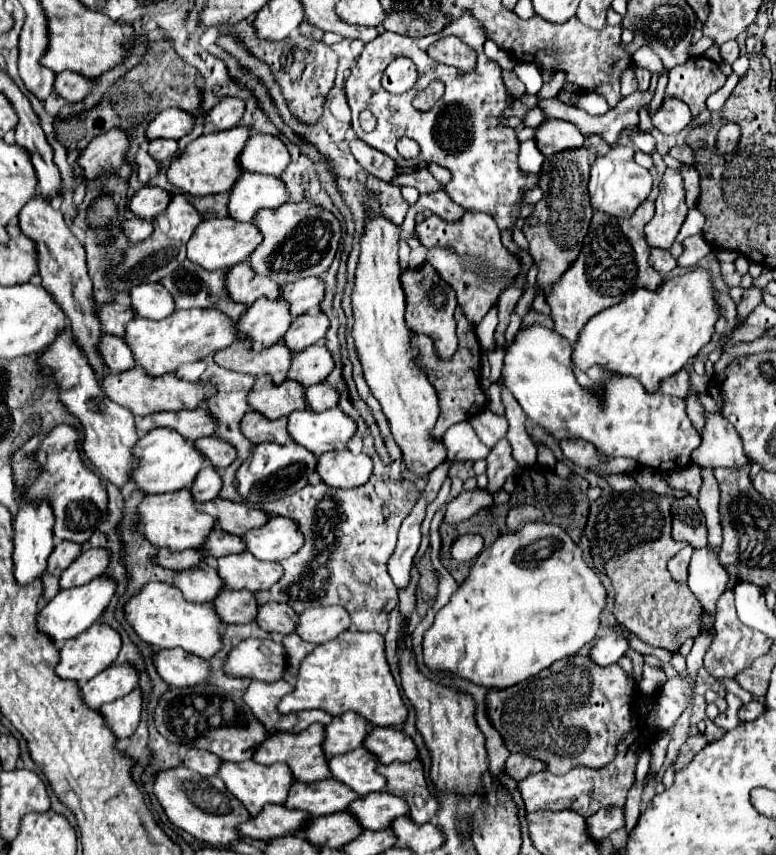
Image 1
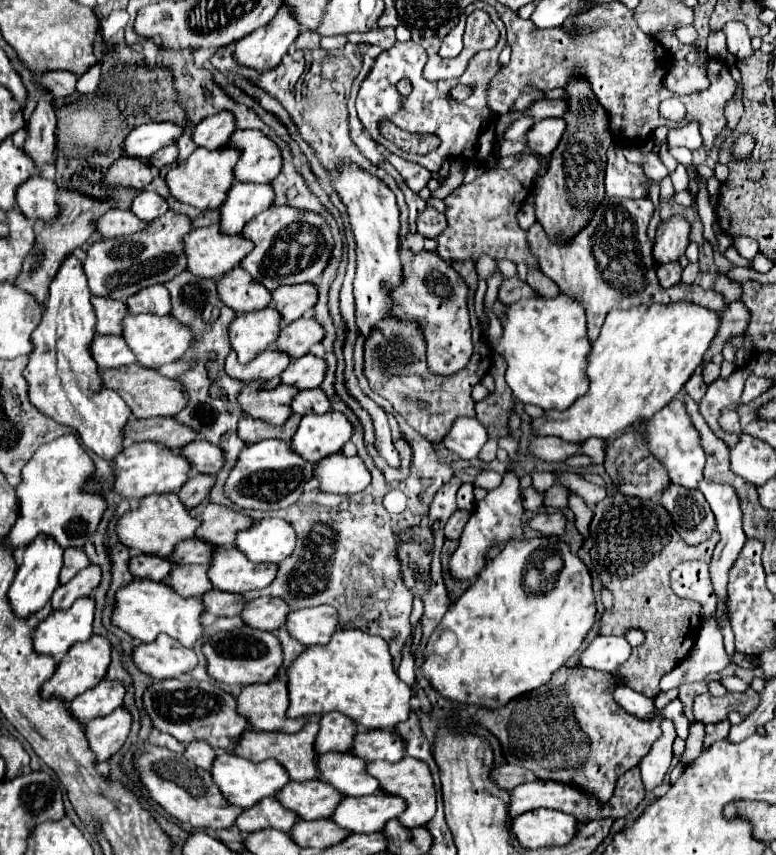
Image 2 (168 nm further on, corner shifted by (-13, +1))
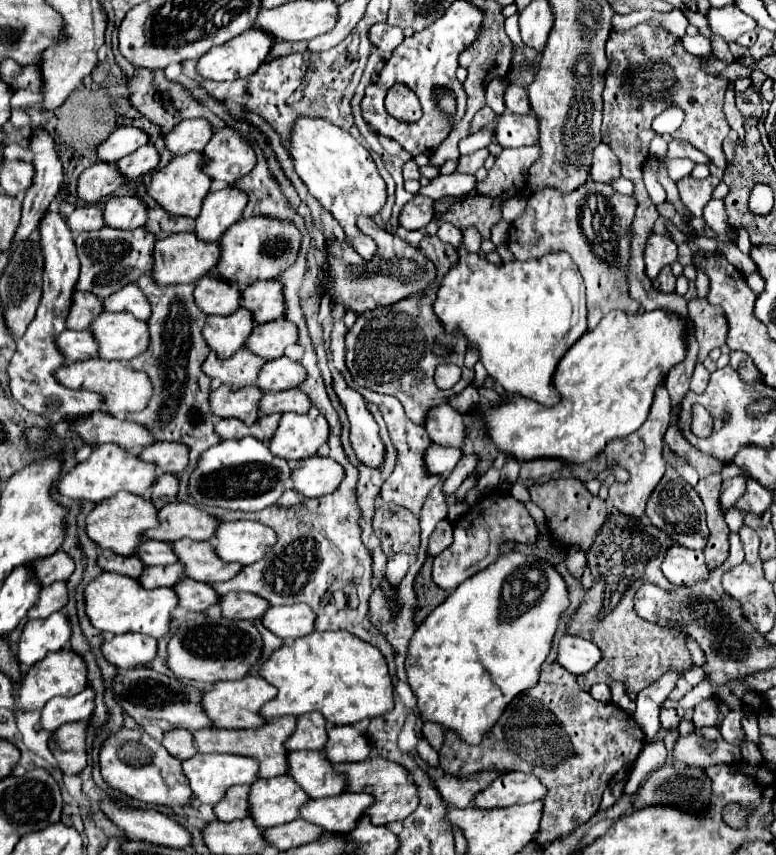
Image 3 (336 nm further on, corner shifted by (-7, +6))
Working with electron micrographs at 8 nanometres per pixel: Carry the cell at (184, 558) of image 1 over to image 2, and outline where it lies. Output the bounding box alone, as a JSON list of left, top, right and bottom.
[130,554,176,582]

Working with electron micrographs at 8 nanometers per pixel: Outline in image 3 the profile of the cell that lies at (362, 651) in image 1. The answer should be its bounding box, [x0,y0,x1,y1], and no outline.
[258,631,394,725]

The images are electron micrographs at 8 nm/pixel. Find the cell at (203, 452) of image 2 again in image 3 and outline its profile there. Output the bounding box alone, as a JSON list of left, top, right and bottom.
[140,443,188,473]

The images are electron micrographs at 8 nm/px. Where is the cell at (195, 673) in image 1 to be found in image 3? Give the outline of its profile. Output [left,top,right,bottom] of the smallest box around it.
[102,633,156,669]

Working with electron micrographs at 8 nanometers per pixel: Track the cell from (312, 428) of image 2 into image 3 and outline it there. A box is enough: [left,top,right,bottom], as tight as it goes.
[268,413,330,463]

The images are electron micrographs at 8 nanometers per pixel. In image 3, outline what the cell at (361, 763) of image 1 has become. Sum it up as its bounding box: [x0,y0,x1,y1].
[286,751,344,799]

